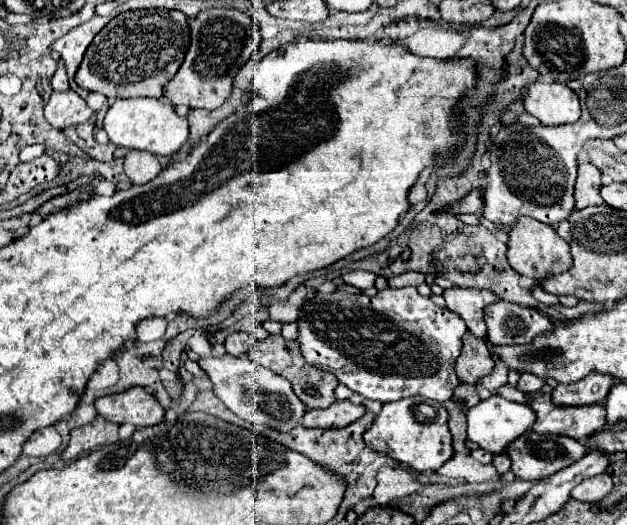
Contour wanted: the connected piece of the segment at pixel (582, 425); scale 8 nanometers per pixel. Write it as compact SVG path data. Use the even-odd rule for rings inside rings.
M531 393L527 405L537 413L533 423L535 433L557 433L567 435L577 441L585 441L589 435L605 427L605 407L585 405L585 407L557 407L549 393Z

